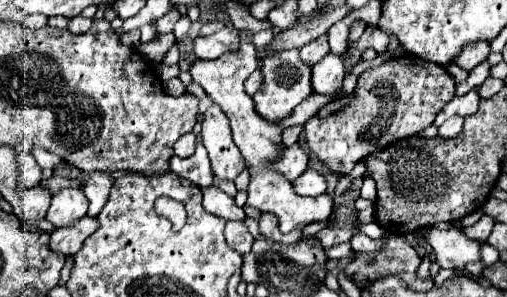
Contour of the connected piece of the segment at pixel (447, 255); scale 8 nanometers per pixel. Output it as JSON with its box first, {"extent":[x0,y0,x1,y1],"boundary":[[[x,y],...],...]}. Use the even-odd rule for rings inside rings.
{"extent":[419,228,481,270],"boundary":[[[425,228],[419,232],[419,236],[425,238],[435,250],[441,268],[463,270],[469,262],[481,260],[481,242],[467,238],[461,228]]]}

